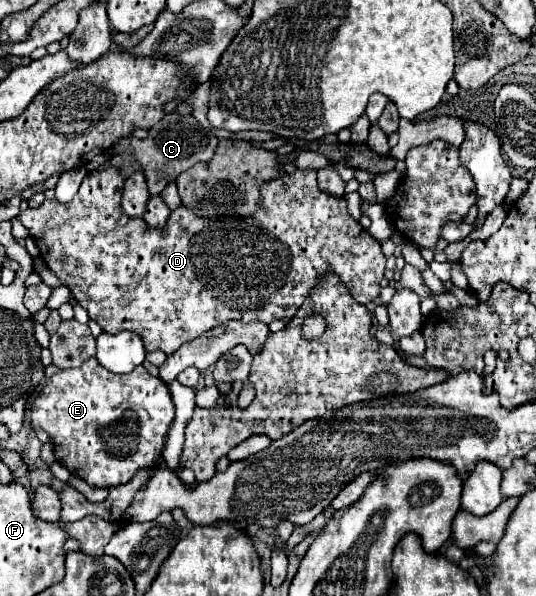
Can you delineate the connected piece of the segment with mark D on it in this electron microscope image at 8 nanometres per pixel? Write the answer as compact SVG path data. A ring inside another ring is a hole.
M105 167L101 171L93 171L89 173L77 195L73 197L73 201L69 203L59 203L57 199L45 199L37 209L25 209L19 213L21 223L25 225L25 229L29 231L31 239L37 243L39 247L39 257L45 261L45 265L69 287L69 291L75 295L75 299L79 301L79 305L89 313L89 317L101 325L101 329L105 333L119 333L119 331L133 331L139 337L143 337L143 345L147 351L163 351L165 355L173 355L183 343L197 339L201 333L217 327L217 323L225 323L231 319L237 321L261 321L261 323L271 323L273 319L291 319L297 313L297 307L305 301L305 297L311 295L311 289L317 285L317 275L321 275L321 271L325 271L327 267L333 267L333 271L341 277L341 281L345 283L345 287L351 291L353 299L361 305L369 305L373 301L377 301L379 293L381 293L381 279L383 279L383 271L385 271L385 257L381 253L381 243L377 239L373 239L369 235L369 231L365 231L347 211L347 201L345 197L329 197L329 193L323 193L317 187L317 171L315 169L297 169L293 173L285 173L277 179L269 179L261 185L261 201L259 207L255 209L253 215L249 217L233 217L233 221L225 219L203 219L197 217L191 209L185 209L183 205L177 207L175 211L171 211L169 221L165 225L165 233L159 233L157 227L145 225L145 221L141 217L125 217L123 209L121 209L121 189L125 185L125 175L121 169L117 167Z

